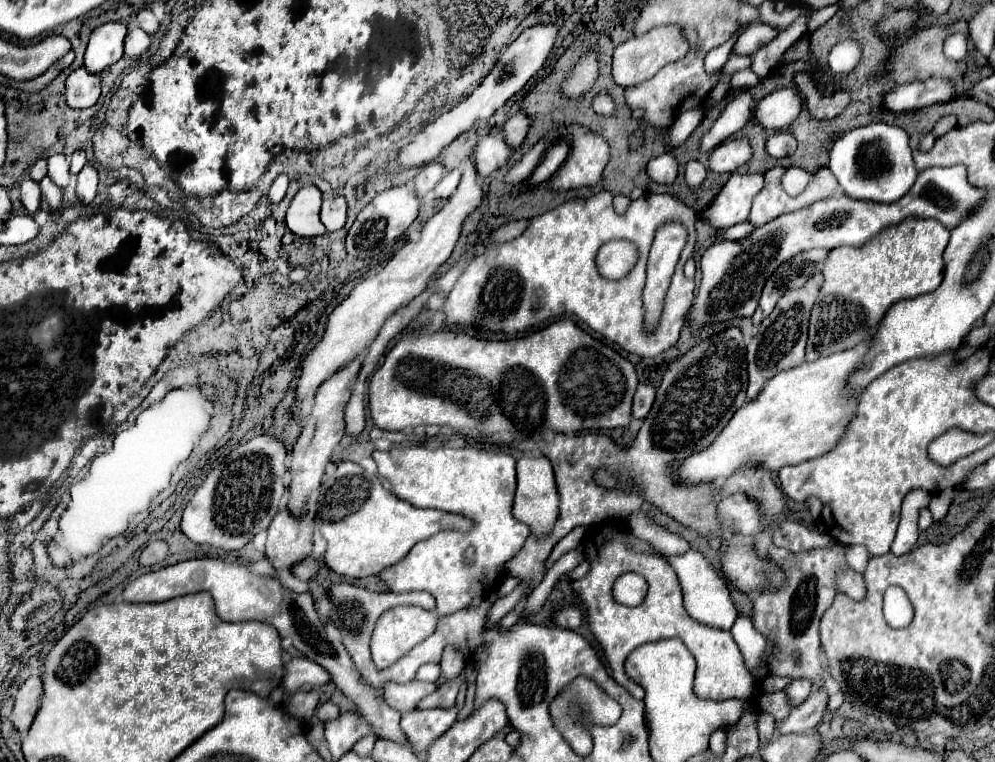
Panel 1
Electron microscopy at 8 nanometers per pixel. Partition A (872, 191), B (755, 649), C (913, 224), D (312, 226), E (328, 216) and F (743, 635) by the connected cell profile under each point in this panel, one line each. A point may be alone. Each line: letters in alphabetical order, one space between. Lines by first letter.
A
B F
C
D
E

